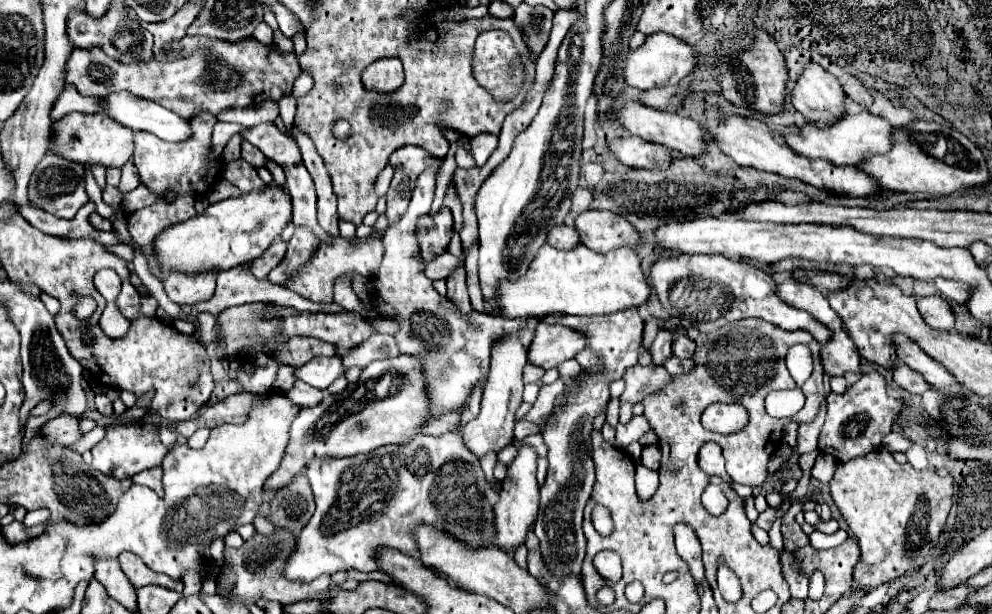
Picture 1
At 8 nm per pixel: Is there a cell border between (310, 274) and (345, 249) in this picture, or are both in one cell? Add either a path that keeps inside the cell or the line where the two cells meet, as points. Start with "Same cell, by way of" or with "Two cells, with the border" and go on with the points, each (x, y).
Same cell, by way of (327, 268)

